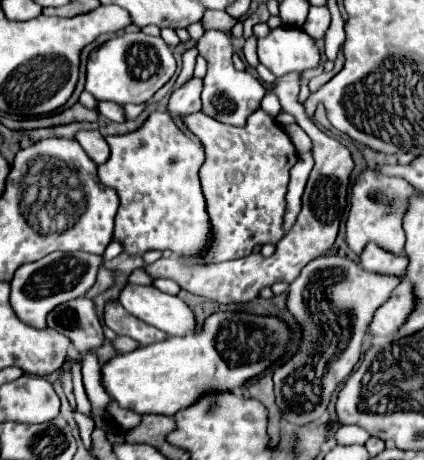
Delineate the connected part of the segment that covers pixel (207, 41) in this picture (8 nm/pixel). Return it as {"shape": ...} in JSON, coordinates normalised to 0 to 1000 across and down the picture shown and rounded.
{"shape":[[[488,65],[483,78],[465,91],[465,109],[488,130],[488,161],[479,170],[479,200],[474,200],[479,243],[517,265],[573,274],[583,265],[583,257],[611,235],[616,213],[630,204],[625,187],[587,157],[554,152],[554,143],[545,135],[550,100],[545,100],[545,83],[535,70]]]}

